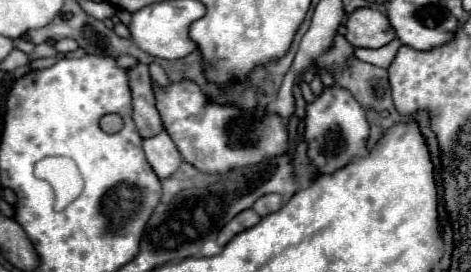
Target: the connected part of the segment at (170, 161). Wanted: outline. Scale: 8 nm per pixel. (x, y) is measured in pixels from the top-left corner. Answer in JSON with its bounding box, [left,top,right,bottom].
[143,131,183,179]

